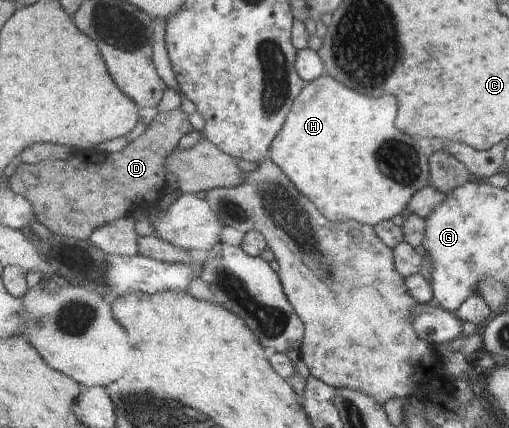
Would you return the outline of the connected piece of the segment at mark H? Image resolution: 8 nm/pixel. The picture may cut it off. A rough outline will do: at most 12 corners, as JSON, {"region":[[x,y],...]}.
{"region":[[307,83],[270,160],[333,223],[431,186],[396,96]]}

